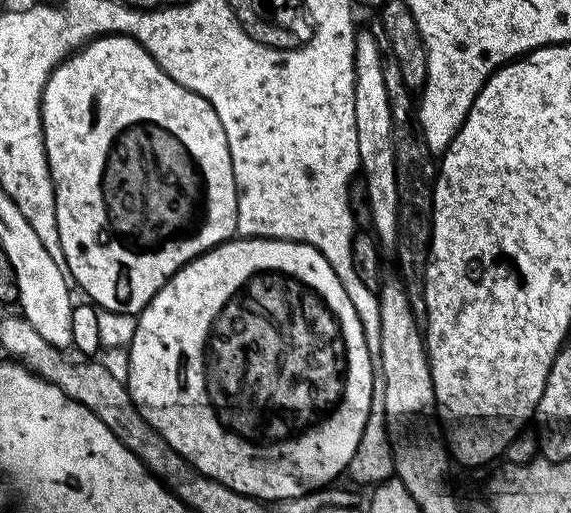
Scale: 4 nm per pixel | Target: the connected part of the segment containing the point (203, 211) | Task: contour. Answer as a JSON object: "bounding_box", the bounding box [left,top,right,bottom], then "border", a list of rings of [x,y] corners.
{"bounding_box":[41,33,237,313],"border":[[[118,33],[110,37],[96,37],[57,65],[43,91],[41,122],[49,174],[55,191],[55,219],[63,259],[69,268],[69,276],[77,281],[77,289],[85,292],[90,297],[86,298],[98,310],[105,313],[140,313],[187,262],[195,260],[208,249],[226,244],[237,233],[237,188],[231,167],[231,151],[227,147],[223,123],[219,123],[219,115],[215,115],[215,107],[211,107],[203,95],[175,83],[175,79],[160,69],[155,59],[135,39]]]}

